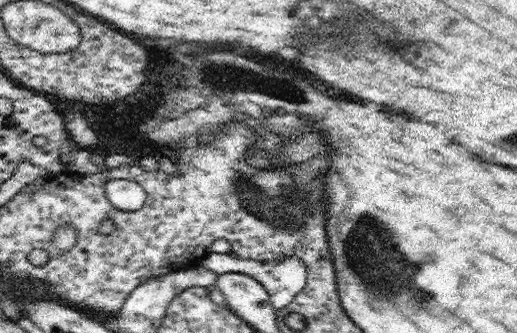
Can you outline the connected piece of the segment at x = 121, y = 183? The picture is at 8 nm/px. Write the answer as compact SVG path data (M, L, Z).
M106 180L104 194L110 206L122 212L136 212L146 202L144 190L134 180Z

